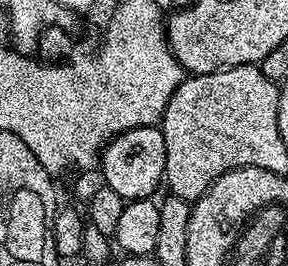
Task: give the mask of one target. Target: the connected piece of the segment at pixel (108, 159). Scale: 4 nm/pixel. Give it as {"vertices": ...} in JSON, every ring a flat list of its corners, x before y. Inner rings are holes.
{"vertices":[[160,126,131,128,112,137,103,145,98,161,98,172,104,175,103,183,124,201,147,200,155,197,164,184,166,170,166,138]]}

